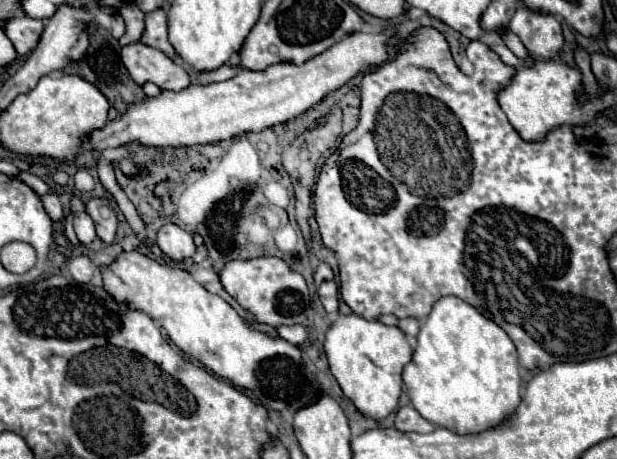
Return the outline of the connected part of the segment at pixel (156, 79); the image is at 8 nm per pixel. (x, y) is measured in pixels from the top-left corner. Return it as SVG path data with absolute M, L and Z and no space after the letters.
M140 41L122 47L122 61L138 85L152 81L168 91L182 91L190 85L190 75L184 67L176 65L166 53L146 47Z

